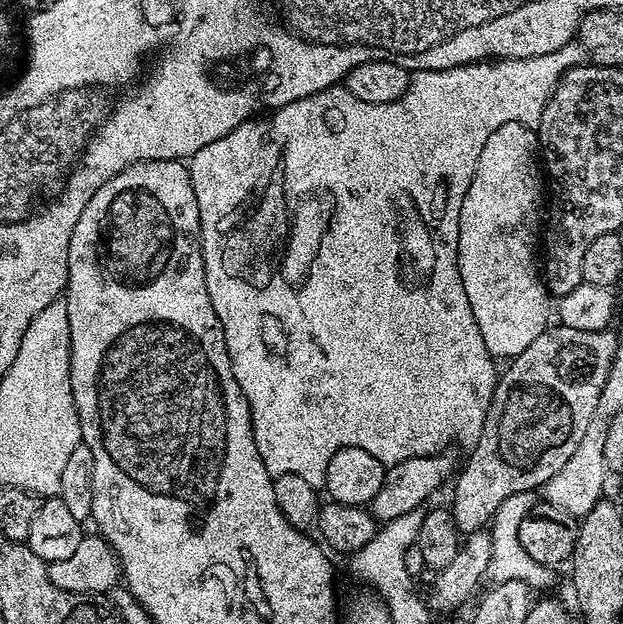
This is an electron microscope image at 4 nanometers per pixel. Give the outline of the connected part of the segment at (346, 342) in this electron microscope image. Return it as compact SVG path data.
M573 39L568 41L559 52L541 57L489 59L487 61L475 61L469 65L450 67L449 69L422 69L413 72L406 92L397 101L382 103L381 105L362 103L362 99L350 95L350 91L343 87L323 89L306 99L298 99L280 109L271 110L267 115L260 115L255 119L242 122L238 127L234 127L234 131L230 131L230 135L222 135L222 139L214 139L214 143L206 143L206 147L202 147L202 151L198 151L187 162L190 183L194 183L194 199L198 199L200 250L206 271L206 291L210 293L210 303L214 303L214 311L222 323L222 331L226 339L226 351L230 355L230 367L234 371L234 379L238 379L238 387L242 387L252 412L252 430L254 431L254 443L258 447L258 455L262 455L262 463L266 463L266 471L272 474L273 478L282 475L302 475L302 479L306 479L306 483L310 483L316 490L320 491L324 489L326 467L330 467L330 459L334 455L334 451L338 451L342 447L362 447L362 451L370 451L370 455L374 455L374 459L378 459L386 467L391 463L416 457L416 421L434 421L434 417L472 417L472 421L480 421L480 411L487 411L492 402L492 393L496 389L498 380L498 368L496 369L497 362L489 353L486 343L482 339L482 331L478 331L478 323L474 319L470 299L466 299L466 287L462 287L462 279L458 275L458 219L462 211L462 199L470 187L472 171L478 163L478 155L482 151L486 139L490 139L490 135L494 135L494 131L498 131L498 127L502 127L502 123L539 126L542 111L546 107L550 95L556 90L556 85L562 74L568 69L585 64L587 61L587 51L580 46L579 40Z

